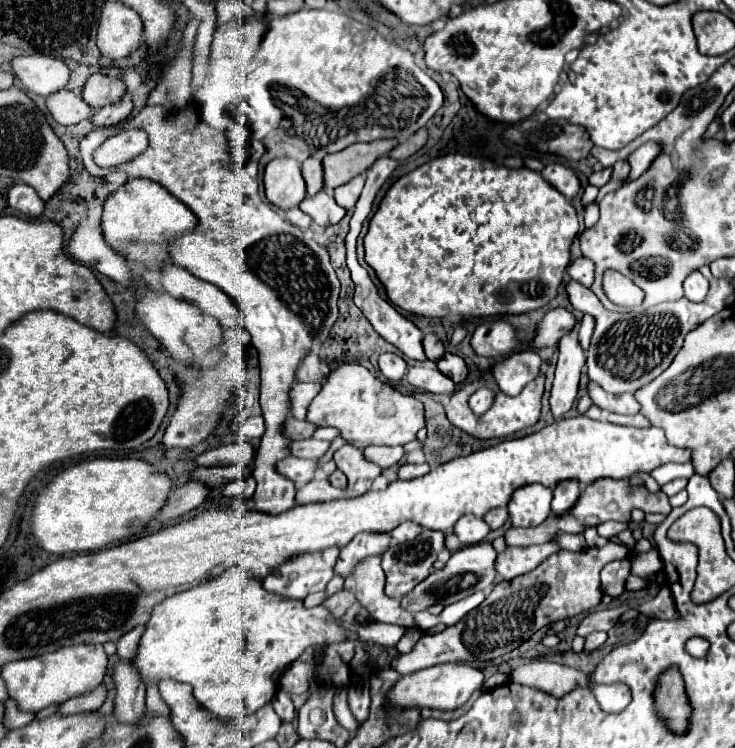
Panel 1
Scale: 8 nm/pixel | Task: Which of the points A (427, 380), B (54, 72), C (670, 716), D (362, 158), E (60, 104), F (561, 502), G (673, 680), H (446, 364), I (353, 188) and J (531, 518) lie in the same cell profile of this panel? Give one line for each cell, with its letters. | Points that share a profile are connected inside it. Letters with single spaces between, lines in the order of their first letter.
A
B
C G
D
E
F
H
I
J

